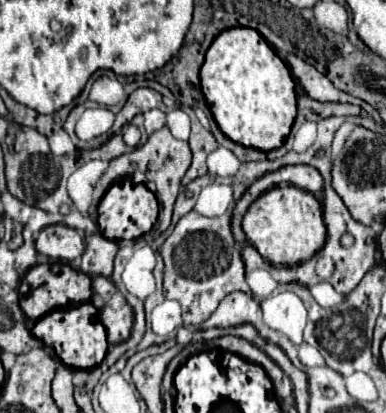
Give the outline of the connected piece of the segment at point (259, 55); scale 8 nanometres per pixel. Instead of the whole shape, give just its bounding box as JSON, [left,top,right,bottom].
[200,27,296,151]

